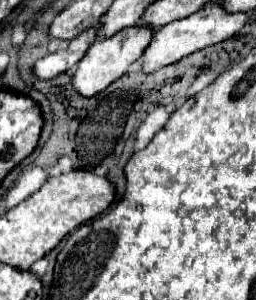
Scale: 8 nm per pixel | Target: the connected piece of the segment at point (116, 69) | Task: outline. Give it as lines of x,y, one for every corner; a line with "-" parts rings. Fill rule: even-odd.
124,28
120,32
116,32
114,36
110,38
102,38
102,40
96,40
88,52
84,54
84,58
78,62
76,66
76,72
72,74
72,86
74,90
84,96
84,98
92,98
96,94
100,94
102,90
106,90
114,80
118,80
124,72
128,72
130,64
134,64
144,46
148,46
150,38
152,38
154,32
150,30
136,30
136,28

